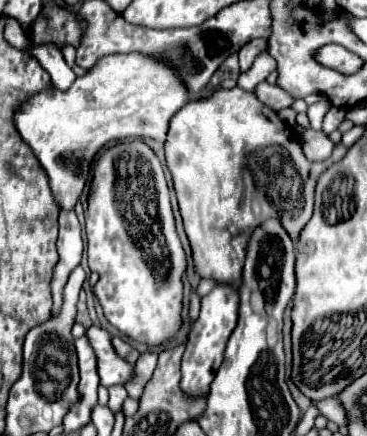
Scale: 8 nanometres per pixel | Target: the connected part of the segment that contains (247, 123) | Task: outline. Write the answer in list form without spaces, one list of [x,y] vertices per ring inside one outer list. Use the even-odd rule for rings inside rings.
[[[218,87],[210,97],[188,101],[180,111],[176,111],[166,137],[166,165],[172,173],[174,191],[184,219],[184,231],[192,245],[192,255],[200,277],[214,277],[218,283],[240,285],[248,237],[252,229],[264,221],[264,217],[278,217],[290,237],[298,237],[312,217],[314,187],[318,177],[330,165],[340,161],[344,153],[346,147],[336,145],[330,159],[310,163],[302,153],[298,137],[294,137],[294,131],[286,127],[278,113],[260,103],[254,93],[244,91],[242,87]]]

